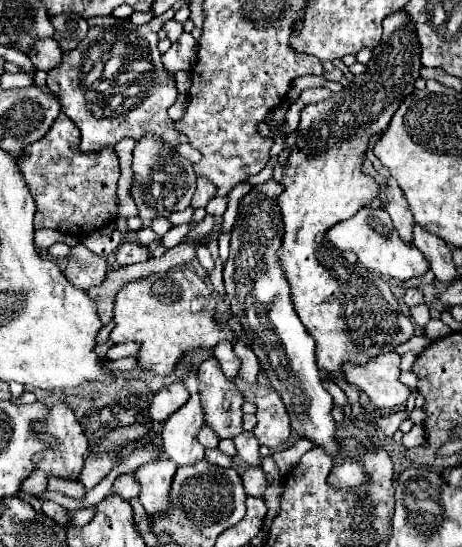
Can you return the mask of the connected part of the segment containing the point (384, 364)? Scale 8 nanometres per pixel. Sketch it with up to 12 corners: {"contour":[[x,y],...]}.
{"contour":[[401,356],[345,364],[347,382],[375,408],[399,410],[411,396],[399,380]]}

